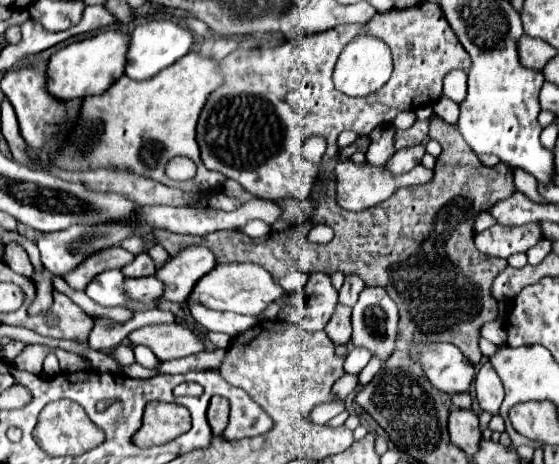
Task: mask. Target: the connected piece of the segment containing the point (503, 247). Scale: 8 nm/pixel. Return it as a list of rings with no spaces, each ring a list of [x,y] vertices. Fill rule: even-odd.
[[[530,222],[530,224],[514,226],[514,228],[496,224],[496,226],[476,234],[474,244],[486,256],[508,258],[510,254],[526,252],[540,238],[542,238],[542,234],[540,234],[540,224],[538,222]]]

